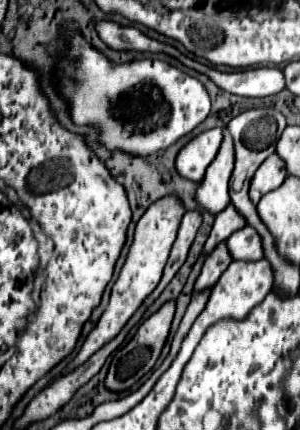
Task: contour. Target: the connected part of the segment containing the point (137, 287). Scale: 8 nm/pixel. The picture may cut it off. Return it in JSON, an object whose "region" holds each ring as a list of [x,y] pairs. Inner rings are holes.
{"region":[[[163,196],[161,200],[153,202],[147,212],[141,216],[141,220],[137,222],[137,228],[135,228],[135,240],[133,240],[133,246],[127,254],[127,260],[125,260],[125,266],[119,274],[119,280],[115,282],[113,286],[113,292],[111,292],[111,300],[109,300],[109,306],[107,310],[103,312],[99,324],[93,328],[93,332],[87,336],[81,352],[77,354],[75,362],[67,368],[73,370],[77,368],[79,364],[83,364],[93,352],[97,352],[97,348],[101,348],[109,338],[115,338],[119,334],[119,330],[125,326],[125,322],[133,316],[133,312],[141,306],[141,302],[157,288],[159,280],[161,280],[161,274],[163,274],[163,268],[167,264],[167,258],[169,258],[169,252],[171,252],[171,246],[177,238],[177,230],[179,230],[179,224],[181,224],[181,218],[185,214],[185,206],[181,202],[179,196]]]}

